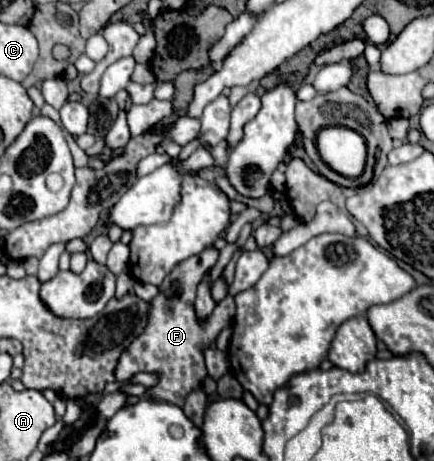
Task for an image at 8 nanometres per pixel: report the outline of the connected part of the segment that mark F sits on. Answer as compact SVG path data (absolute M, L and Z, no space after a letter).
M197 256L179 262L173 272L163 280L161 292L157 298L151 300L151 324L147 324L143 336L135 340L127 352L121 354L119 360L119 376L117 380L129 380L137 372L159 372L161 382L149 390L151 396L163 402L171 402L183 406L185 396L199 388L203 378L207 376L205 362L203 362L203 348L211 344L217 334L231 326L235 316L235 302L233 296L227 296L219 302L205 324L199 324L193 310L193 298L197 288Z

